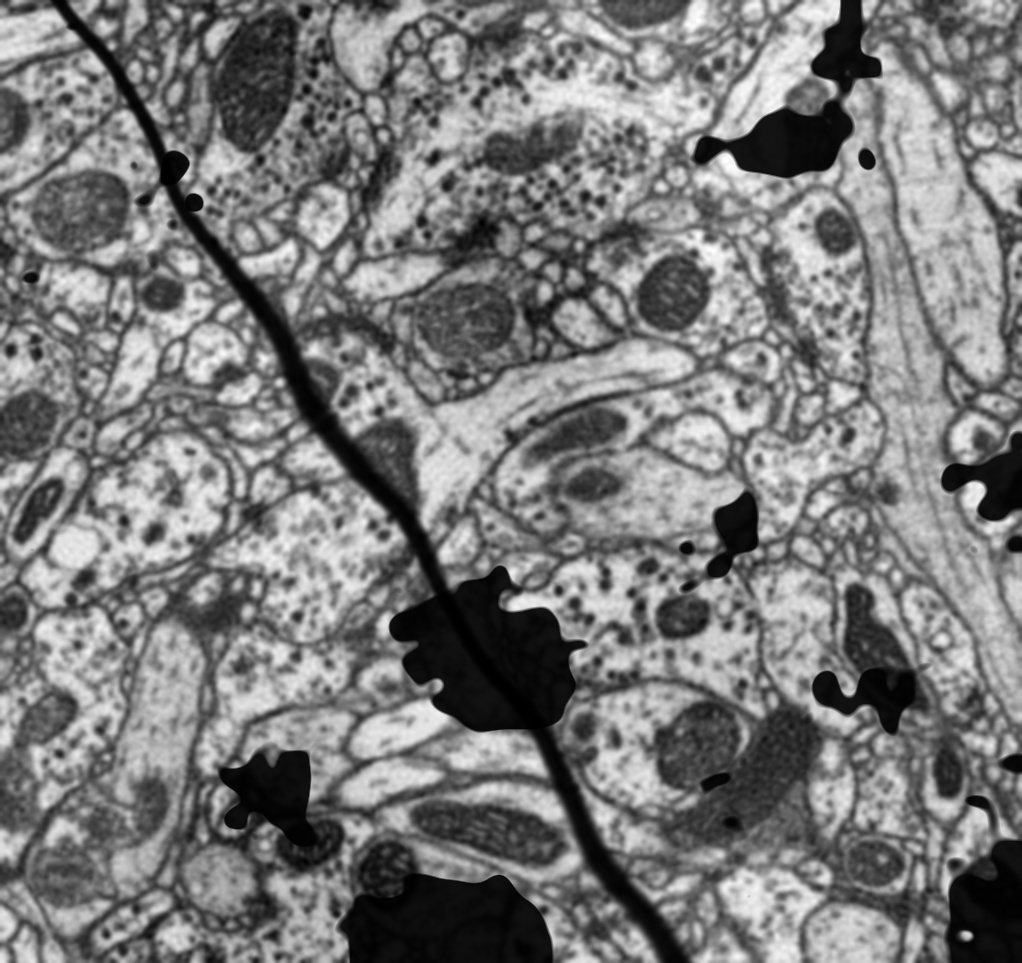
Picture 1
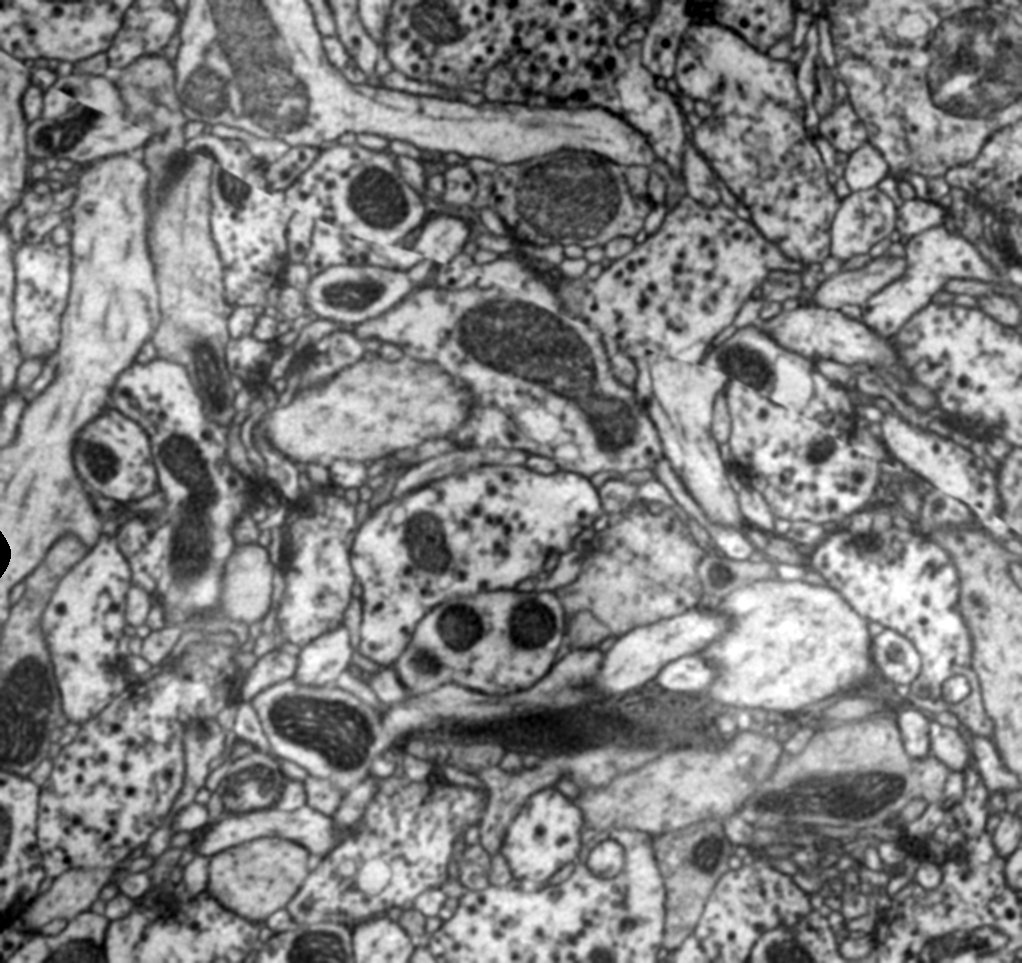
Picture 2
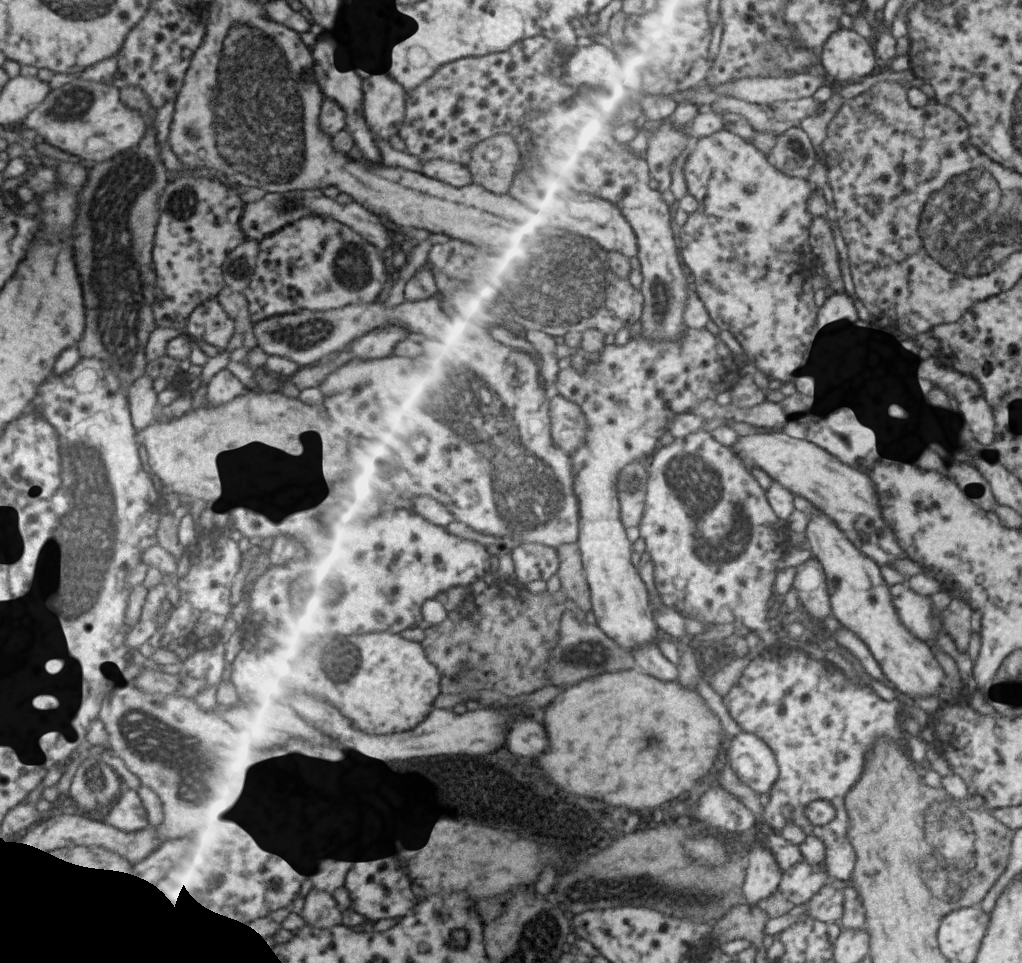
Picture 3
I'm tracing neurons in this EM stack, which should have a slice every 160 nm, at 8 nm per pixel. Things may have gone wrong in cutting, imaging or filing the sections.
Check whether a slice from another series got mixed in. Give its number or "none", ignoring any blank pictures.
none

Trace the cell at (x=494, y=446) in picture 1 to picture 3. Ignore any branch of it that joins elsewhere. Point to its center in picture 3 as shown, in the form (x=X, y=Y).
(x=628, y=397)

